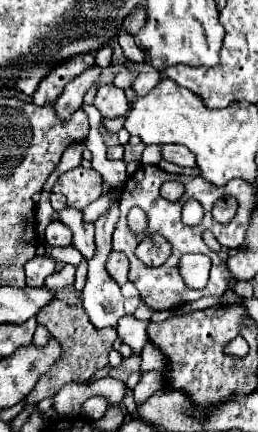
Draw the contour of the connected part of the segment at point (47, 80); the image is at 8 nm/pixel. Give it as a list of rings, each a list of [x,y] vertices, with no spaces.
[[[82,53],[82,57],[70,57],[70,61],[62,61],[62,65],[50,69],[50,73],[40,81],[32,101],[36,105],[46,105],[56,101],[70,79],[74,79],[76,75],[80,75],[94,64],[95,58],[92,53]]]

